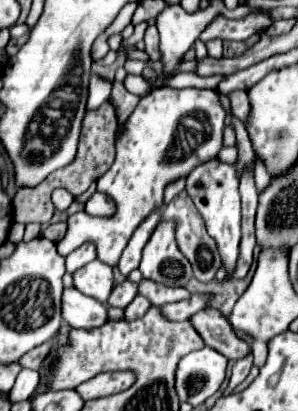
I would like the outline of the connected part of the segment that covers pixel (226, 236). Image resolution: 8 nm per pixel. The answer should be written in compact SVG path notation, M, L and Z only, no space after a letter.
M218 157L210 159L208 163L196 167L186 179L186 191L194 201L196 209L200 211L210 237L216 239L222 263L230 273L234 269L238 257L238 243L240 243L240 191L238 191L238 175L236 165L226 165Z

